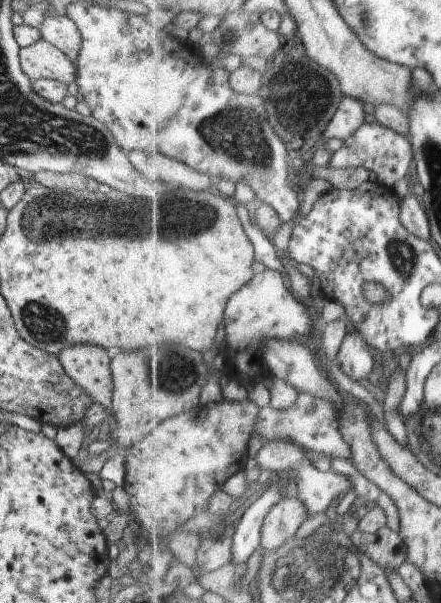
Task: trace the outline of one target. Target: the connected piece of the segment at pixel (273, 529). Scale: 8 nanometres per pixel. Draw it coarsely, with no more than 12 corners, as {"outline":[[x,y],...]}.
{"outline":[[297,496],[274,505],[264,520],[265,552],[293,541],[308,519]]}

